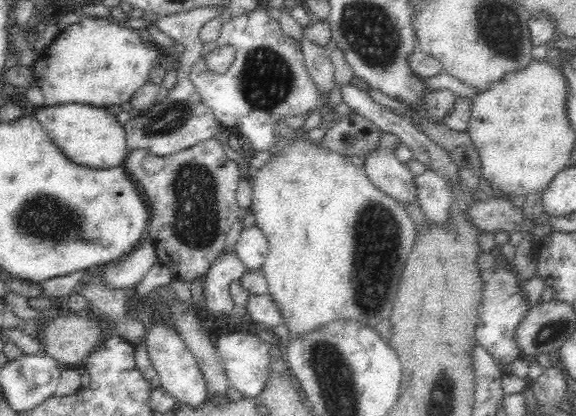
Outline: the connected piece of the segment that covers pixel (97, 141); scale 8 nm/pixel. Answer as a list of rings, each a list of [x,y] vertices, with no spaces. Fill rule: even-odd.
[[[68,103],[42,107],[33,116],[43,125],[52,143],[73,163],[91,169],[109,169],[123,164],[128,153],[124,127],[105,108]]]

